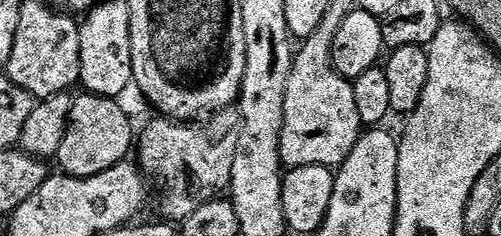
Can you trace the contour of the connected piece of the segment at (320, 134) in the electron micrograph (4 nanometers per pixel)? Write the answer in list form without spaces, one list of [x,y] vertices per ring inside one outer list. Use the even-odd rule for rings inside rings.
[[[309,57],[296,66],[289,82],[289,96],[285,98],[285,128],[281,131],[281,160],[286,166],[340,167],[363,136],[363,124],[354,97],[354,82],[346,81],[328,60]]]

